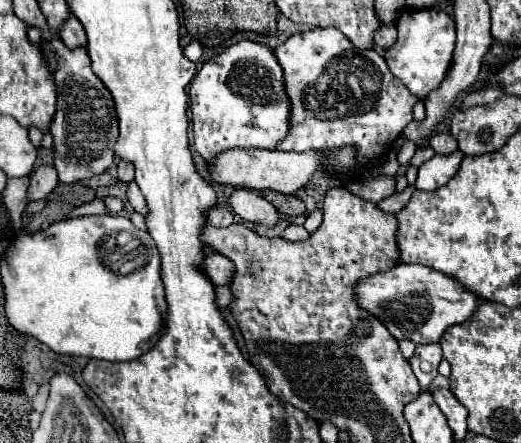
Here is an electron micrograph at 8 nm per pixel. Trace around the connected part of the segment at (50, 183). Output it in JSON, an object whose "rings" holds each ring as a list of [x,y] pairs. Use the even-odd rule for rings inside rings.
{"rings":[[[41,165],[37,171],[31,173],[31,185],[27,189],[27,201],[39,201],[47,197],[57,187],[57,173],[49,165]]]}

